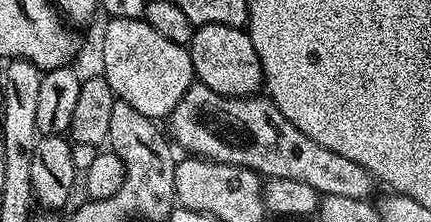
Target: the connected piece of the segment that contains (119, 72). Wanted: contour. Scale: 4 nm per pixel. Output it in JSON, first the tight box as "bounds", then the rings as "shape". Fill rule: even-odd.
{"bounds":[102,18,195,118],"shape":[[[113,18],[107,23],[102,36],[102,76],[115,97],[149,118],[169,117],[195,81],[189,49],[168,41],[142,18]]]}

